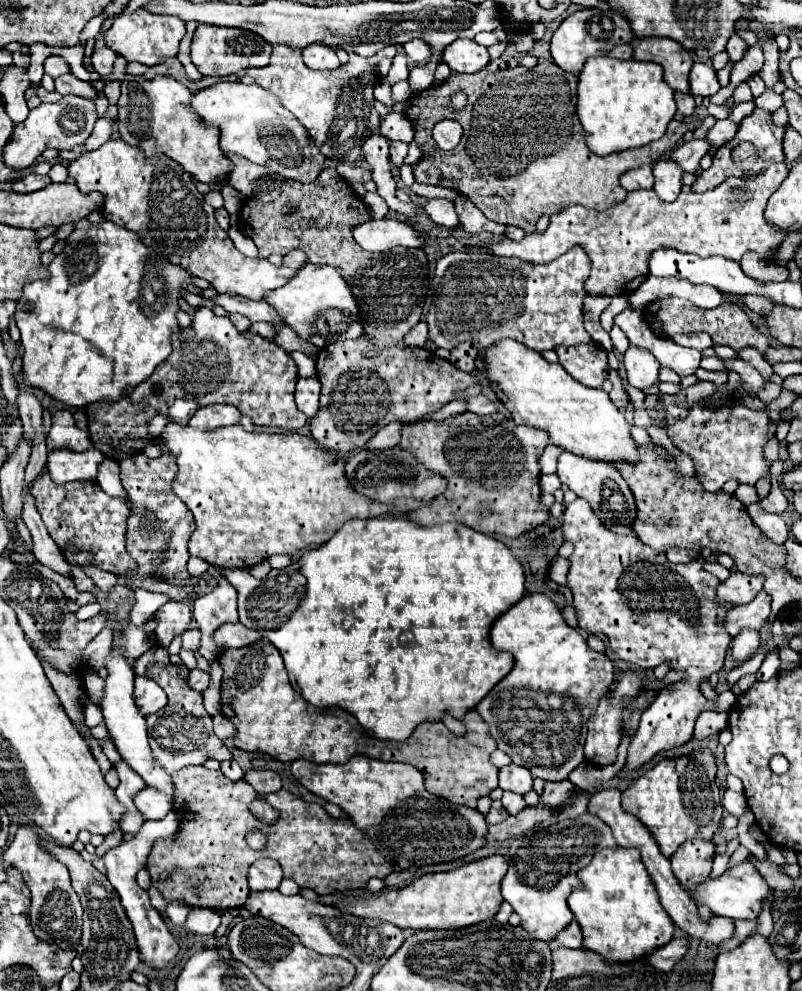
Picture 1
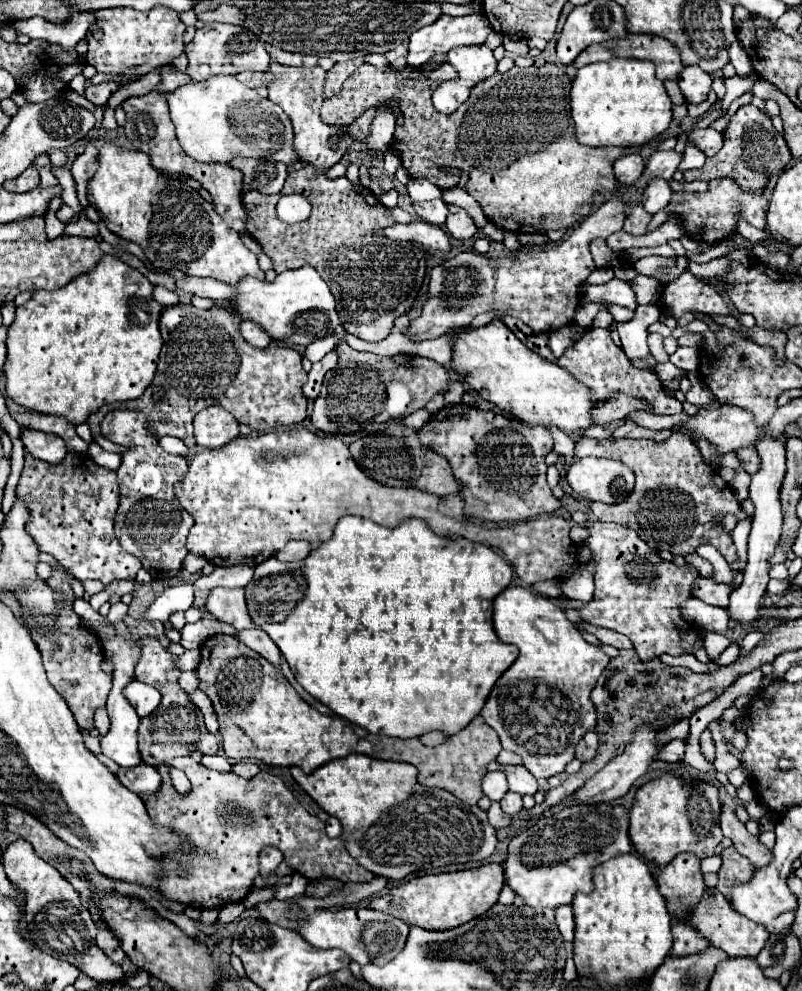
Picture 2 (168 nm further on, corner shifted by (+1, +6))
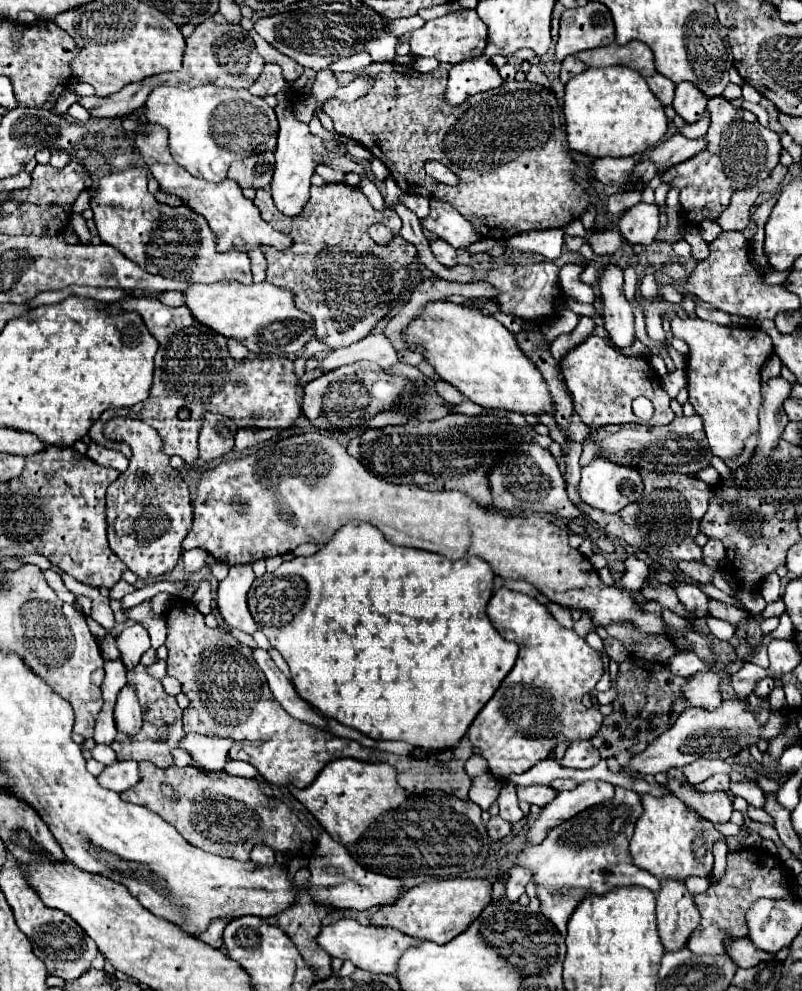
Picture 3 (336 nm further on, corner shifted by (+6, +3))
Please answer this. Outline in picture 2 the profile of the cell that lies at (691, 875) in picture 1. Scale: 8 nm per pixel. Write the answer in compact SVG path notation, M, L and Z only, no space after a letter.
M682 853L672 863L662 867L656 875L656 881L660 895L666 901L668 913L676 921L684 921L684 915L690 915L690 909L702 901L702 895L706 891L700 859L692 853Z

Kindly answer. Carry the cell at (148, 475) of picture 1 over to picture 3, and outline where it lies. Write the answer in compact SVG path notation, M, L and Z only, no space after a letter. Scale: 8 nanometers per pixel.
M111 418L105 422L103 434L111 442L125 442L133 450L133 458L129 460L129 468L119 474L115 482L107 488L107 536L111 550L127 564L131 572L135 572L141 580L147 578L161 578L171 574L181 556L181 540L189 534L193 526L193 510L191 510L191 494L189 486L181 478L179 470L171 468L169 456L163 452L163 440L143 420L135 418Z

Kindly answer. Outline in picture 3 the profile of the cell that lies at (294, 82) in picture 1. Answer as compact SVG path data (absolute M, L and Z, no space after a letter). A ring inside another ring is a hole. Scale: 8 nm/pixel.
M287 82L285 88L281 92L275 94L277 98L277 106L275 106L275 114L279 120L279 138L277 138L277 150L275 150L275 174L273 174L273 182L271 182L271 196L275 200L275 206L287 214L293 216L297 212L303 210L307 198L309 198L309 188L311 188L311 176L315 174L315 168L319 166L315 162L315 158L323 158L329 156L329 150L325 146L325 142L319 136L313 136L309 132L309 126L301 120L295 118L295 100L299 98L293 92L293 84ZM287 90L291 90L293 96L287 96Z

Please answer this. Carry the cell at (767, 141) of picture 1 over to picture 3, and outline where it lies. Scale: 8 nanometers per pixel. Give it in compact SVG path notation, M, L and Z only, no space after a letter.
M723 96L711 98L707 110L711 114L711 126L705 134L707 150L697 154L697 158L671 166L663 174L663 182L669 182L671 186L677 186L681 190L679 202L687 212L685 220L693 224L699 224L703 218L715 220L719 212L727 208L729 198L735 190L743 190L765 182L771 170L779 164L779 152L781 152L781 142L777 132L765 128L755 114L743 108L735 108Z

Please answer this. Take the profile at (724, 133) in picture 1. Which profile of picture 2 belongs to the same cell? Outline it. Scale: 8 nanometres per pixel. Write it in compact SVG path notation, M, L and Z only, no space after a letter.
M706 127L706 129L692 129L688 135L688 141L692 145L696 145L706 157L712 157L720 151L724 137L722 137L722 133Z

